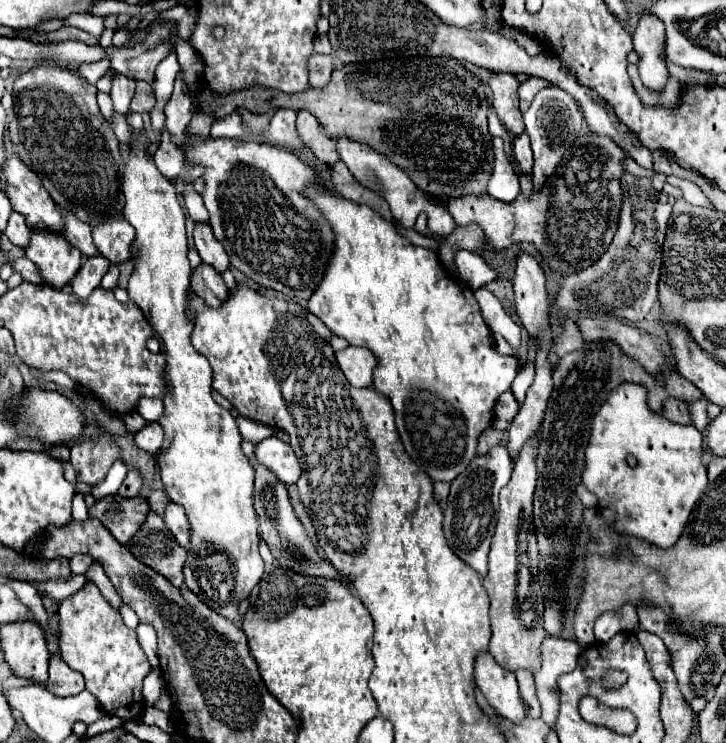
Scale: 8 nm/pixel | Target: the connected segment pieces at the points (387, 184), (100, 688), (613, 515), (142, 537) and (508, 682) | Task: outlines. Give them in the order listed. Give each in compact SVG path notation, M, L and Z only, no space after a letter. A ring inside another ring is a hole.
M339 136L339 138L333 138L335 140L335 146L337 146L337 154L339 158L347 164L349 172L353 174L353 178L363 184L365 188L369 190L377 190L379 196L383 196L387 200L391 208L391 214L393 218L397 218L399 223L404 228L412 228L415 221L420 213L425 213L427 215L427 224L429 224L429 230L439 234L439 236L449 236L457 224L453 220L453 216L449 212L445 212L443 206L439 204L433 204L431 200L412 182L412 180L401 170L397 168L389 158L381 156L381 152L369 148L367 144L361 144L361 142L353 142L345 136Z
M88 581L79 592L59 604L59 646L61 660L83 674L87 690L99 700L101 708L109 716L117 716L123 722L141 720L145 708L143 702L143 678L151 672L147 656L143 654L135 630L127 628L121 614L101 596L99 588Z
M621 384L595 415L595 426L587 445L583 484L599 498L599 514L615 532L641 538L653 546L669 548L679 540L693 504L707 486L707 470L703 466L703 436L691 424L673 424L667 418L653 414L647 406L647 392L643 386ZM627 454L637 458L635 466L627 464Z
M149 510L147 520L129 544L125 544L125 548L129 548L137 560L171 580L175 586L183 584L183 564L187 552L173 540L173 534L167 530L163 518L153 510Z
M481 652L475 658L475 684L501 716L513 722L525 720L525 706L519 698L515 676L501 668L489 652Z

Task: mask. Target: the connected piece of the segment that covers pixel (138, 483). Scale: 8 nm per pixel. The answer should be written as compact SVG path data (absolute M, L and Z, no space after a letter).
M133 468L127 473L117 494L122 498L136 497L139 493L139 488L141 488L142 484L143 478L139 470L137 470L137 468Z

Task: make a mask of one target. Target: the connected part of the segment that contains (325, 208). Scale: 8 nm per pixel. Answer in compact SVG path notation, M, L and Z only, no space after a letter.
M315 184L315 190L309 190L309 196L313 196L313 202L315 206L323 212L323 216L331 222L333 226L333 232L335 232L335 252L329 260L329 266L327 266L327 272L325 272L325 278L321 280L319 288L315 290L315 294L309 298L309 312L313 312L335 336L341 336L345 338L351 346L365 346L369 348L375 358L377 358L377 366L373 370L373 388L383 394L385 398L389 398L393 410L395 410L395 422L397 422L397 430L399 430L399 436L401 436L401 442L405 446L405 452L409 454L409 458L419 466L423 468L423 472L435 482L435 480L441 480L441 482L453 482L461 472L465 472L465 468L471 464L473 458L477 458L477 438L479 434L491 426L491 414L493 414L493 406L495 406L495 400L499 398L499 394L503 394L505 390L511 388L511 382L515 380L517 376L517 360L513 356L503 356L499 354L493 344L491 344L491 330L489 326L485 324L483 316L481 316L481 310L479 310L479 304L471 292L471 288L455 278L449 278L445 268L439 264L437 260L437 254L429 248L423 248L423 246L415 246L411 244L407 238L399 236L395 226L387 220L383 220L377 212L373 212L369 206L357 206L355 202L351 200L345 200L341 196L335 196L331 190L323 188L323 190L317 190L317 184Z

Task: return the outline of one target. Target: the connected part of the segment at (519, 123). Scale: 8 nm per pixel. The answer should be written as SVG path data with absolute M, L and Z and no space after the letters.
M495 72L489 76L489 88L493 92L493 108L499 116L499 120L503 122L503 126L513 136L519 136L525 130L523 116L519 112L519 96L517 96L519 84L521 82L519 82L517 74Z

